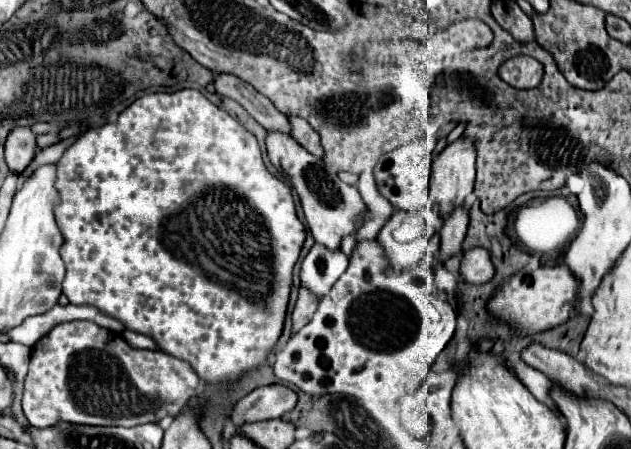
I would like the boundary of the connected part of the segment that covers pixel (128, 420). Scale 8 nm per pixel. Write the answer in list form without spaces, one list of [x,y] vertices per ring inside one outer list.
[[[71,321],[55,325],[41,337],[31,351],[29,373],[25,377],[23,413],[33,427],[51,427],[57,421],[77,425],[121,425],[135,427],[143,423],[157,423],[159,419],[179,415],[185,403],[193,397],[199,377],[181,359],[151,349],[133,349],[119,333],[99,327],[93,321]]]

